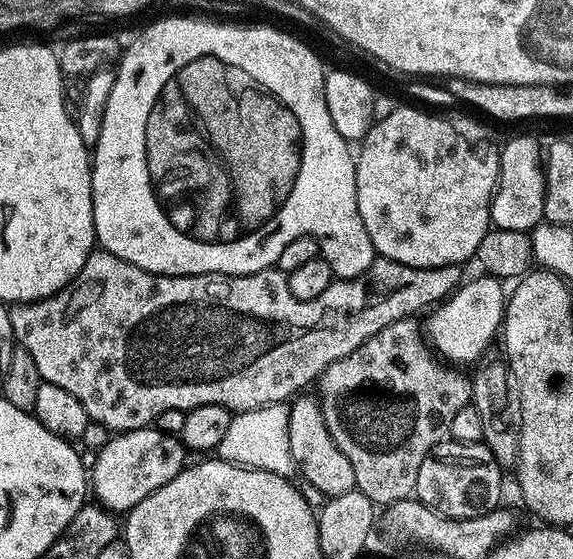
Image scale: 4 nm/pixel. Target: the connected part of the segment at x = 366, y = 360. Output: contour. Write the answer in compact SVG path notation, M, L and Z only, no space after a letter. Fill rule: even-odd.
M413 318L401 319L392 325L388 325L384 329L380 329L380 333L368 337L368 341L364 341L352 353L348 353L346 357L340 357L335 363L329 363L326 370L323 371L316 380L318 395L322 398L322 401L320 400L320 408L322 410L322 420L326 423L326 429L332 441L336 441L340 453L344 453L344 457L348 457L348 462L352 465L355 488L360 493L364 493L364 497L368 497L376 505L389 505L401 499L409 499L415 494L416 477L420 473L420 465L427 459L431 452L433 452L430 450L432 450L442 438L445 440L447 436L449 436L452 417L456 417L456 413L460 413L460 409L466 407L471 402L472 385L458 372L461 370L447 365L431 350L427 340L424 338L423 332L421 335L421 333L414 328L414 322L415 320Z

